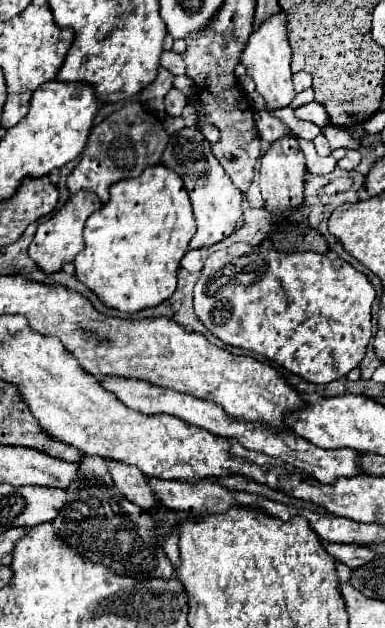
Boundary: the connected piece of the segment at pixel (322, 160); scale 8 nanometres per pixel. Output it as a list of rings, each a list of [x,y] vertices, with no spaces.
[[[299,139],[299,143],[301,143],[301,151],[305,153],[305,161],[307,161],[307,171],[309,171],[309,173],[319,175],[319,173],[331,173],[331,171],[335,169],[337,159],[335,159],[333,155],[321,157],[321,155],[315,151],[313,141],[303,141],[303,139]]]

